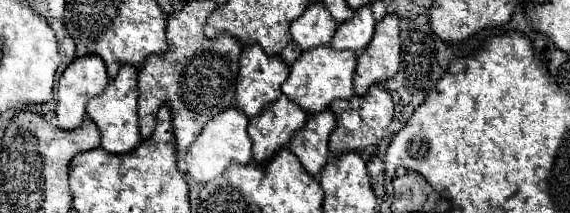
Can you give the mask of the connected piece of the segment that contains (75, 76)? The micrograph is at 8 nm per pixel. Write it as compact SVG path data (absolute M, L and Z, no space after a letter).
M99 56L77 58L71 62L57 82L57 126L75 130L85 120L87 102L109 84L105 64Z

